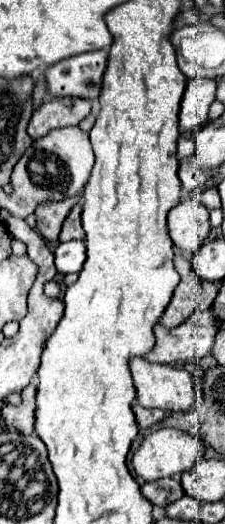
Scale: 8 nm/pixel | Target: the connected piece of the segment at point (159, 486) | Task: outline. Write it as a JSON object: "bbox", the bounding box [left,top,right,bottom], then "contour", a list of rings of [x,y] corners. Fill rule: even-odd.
{"bbox":[141,477,185,507],"contour":[[[171,477],[145,483],[141,487],[141,491],[143,491],[145,499],[149,499],[157,507],[167,507],[167,505],[171,505],[173,501],[177,501],[177,499],[181,499],[185,495],[181,483],[171,479]]]}

